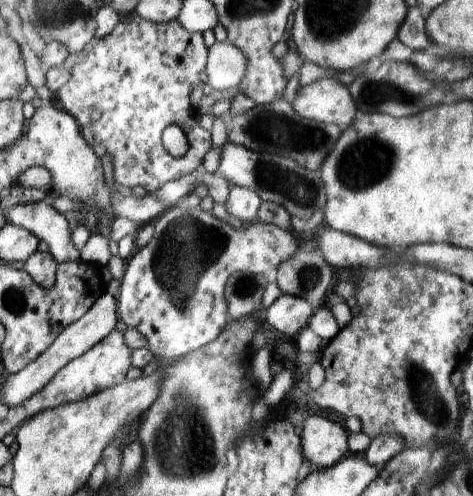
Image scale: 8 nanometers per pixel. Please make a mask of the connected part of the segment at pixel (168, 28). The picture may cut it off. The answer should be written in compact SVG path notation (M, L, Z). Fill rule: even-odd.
M132 11L126 18L119 20L116 28L107 37L98 40L96 46L69 70L69 81L58 90L58 98L63 110L77 120L80 128L95 121L95 142L104 146L112 156L116 183L131 189L142 186L152 196L163 185L202 167L206 152L212 148L212 142L210 134L192 118L190 92L198 82L206 82L206 78L209 78L206 68L208 55L202 42L202 33L193 33L180 24L179 20L153 23ZM171 124L179 126L188 139L188 152L181 157L170 156L162 142L163 129Z

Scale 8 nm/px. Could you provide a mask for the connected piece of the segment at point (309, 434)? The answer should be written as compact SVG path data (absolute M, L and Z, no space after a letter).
M311 416L300 427L304 458L311 465L316 465L318 469L334 467L346 456L348 436L338 423L320 416Z

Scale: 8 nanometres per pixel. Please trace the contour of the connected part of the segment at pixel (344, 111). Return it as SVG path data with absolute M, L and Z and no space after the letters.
M333 77L316 79L300 87L291 105L305 119L337 124L342 130L354 122L358 109L350 88Z

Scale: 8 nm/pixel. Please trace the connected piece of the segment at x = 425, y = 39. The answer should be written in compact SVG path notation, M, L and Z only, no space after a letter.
M410 7L406 13L404 22L400 25L397 38L414 51L424 51L432 44L429 39L425 18L418 7Z

